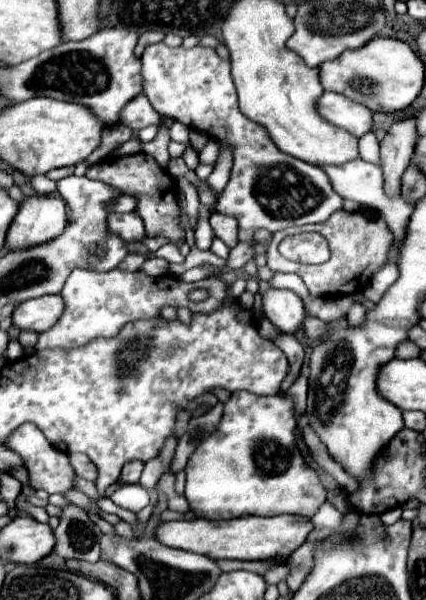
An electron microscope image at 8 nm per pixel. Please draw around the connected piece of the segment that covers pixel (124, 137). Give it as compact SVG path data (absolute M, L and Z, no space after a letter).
M115 123L113 127L109 127L109 129L105 129L103 131L103 143L101 143L101 149L95 153L93 151L93 155L89 155L91 159L87 161L89 165L93 165L93 163L97 163L97 161L101 161L101 159L105 159L115 147L119 147L119 145L123 145L125 141L129 141L131 137L133 137L133 129L129 129L129 127L125 127L125 125L121 125L121 123Z

